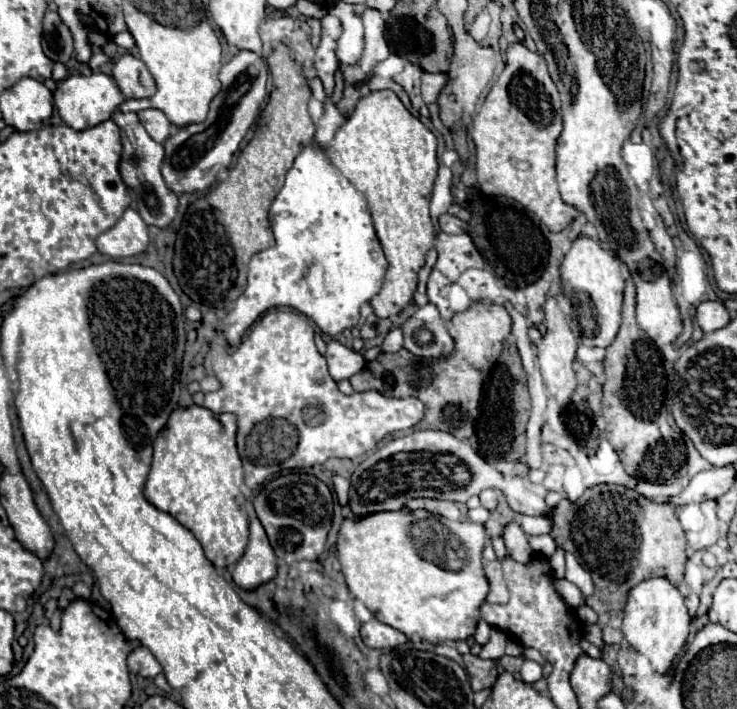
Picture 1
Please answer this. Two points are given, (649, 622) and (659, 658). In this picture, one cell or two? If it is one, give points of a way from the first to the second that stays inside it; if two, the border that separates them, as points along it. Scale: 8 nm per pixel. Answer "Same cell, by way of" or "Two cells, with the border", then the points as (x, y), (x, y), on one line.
Same cell, by way of (651, 632), (662, 644)

